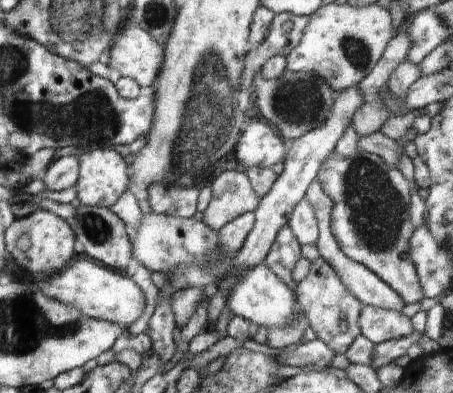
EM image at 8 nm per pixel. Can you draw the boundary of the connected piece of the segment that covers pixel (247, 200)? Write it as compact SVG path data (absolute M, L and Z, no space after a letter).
M228 170L212 180L212 198L203 212L203 222L212 230L221 230L241 214L255 212L258 196L246 173Z

